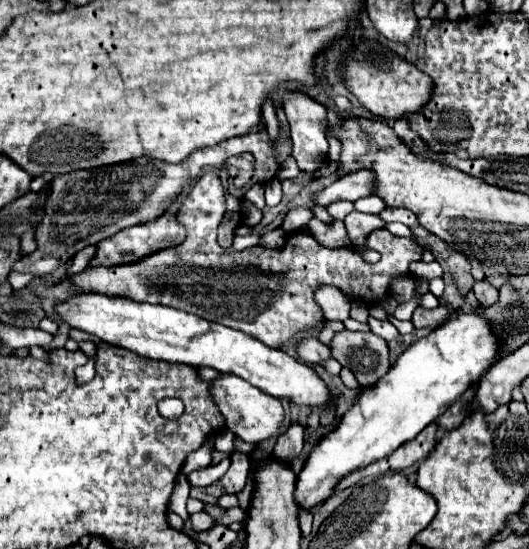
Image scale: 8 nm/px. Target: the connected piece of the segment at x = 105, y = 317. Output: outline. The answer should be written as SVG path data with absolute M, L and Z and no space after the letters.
M99 293L75 295L69 301L59 303L57 311L71 327L87 331L109 345L135 351L149 359L187 363L191 367L213 367L221 373L237 375L277 399L289 399L297 405L325 407L331 401L327 385L305 363L279 349L263 345L251 335L205 321L187 311Z

